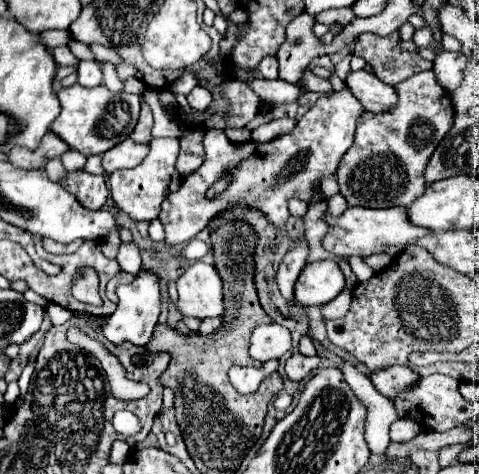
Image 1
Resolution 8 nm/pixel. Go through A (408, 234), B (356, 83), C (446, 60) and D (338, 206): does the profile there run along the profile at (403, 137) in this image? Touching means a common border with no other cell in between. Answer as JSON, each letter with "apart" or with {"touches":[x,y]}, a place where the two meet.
{"A":{"touches":[377,207]},"B":{"touches":[386,111]},"C":{"touches":[439,82]},"D":{"touches":[344,198]}}

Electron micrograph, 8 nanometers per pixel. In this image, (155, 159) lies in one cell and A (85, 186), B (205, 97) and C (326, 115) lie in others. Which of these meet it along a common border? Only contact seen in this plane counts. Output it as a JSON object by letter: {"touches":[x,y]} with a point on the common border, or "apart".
{"A":{"touches":[108,189]},"B":"apart","C":{"touches":[161,204]}}

